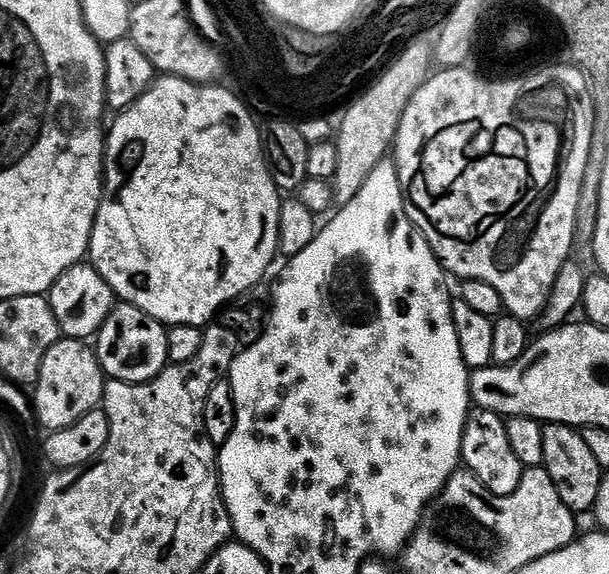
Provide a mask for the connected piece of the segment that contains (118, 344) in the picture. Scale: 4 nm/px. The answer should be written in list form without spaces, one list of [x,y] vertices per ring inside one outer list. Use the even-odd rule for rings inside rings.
[[[125,300],[114,305],[111,316],[95,336],[95,349],[101,371],[106,379],[114,382],[150,382],[170,365],[167,356],[167,336],[165,323],[155,320],[147,312]]]

